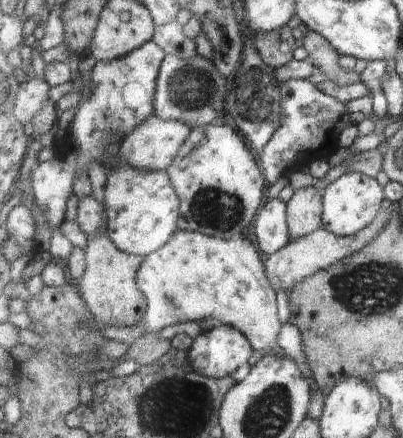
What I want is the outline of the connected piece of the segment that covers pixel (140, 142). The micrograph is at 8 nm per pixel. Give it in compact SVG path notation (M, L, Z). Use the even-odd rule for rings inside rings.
M153 114L123 139L120 160L133 167L168 170L192 133L192 127L185 122L167 121L165 118Z

